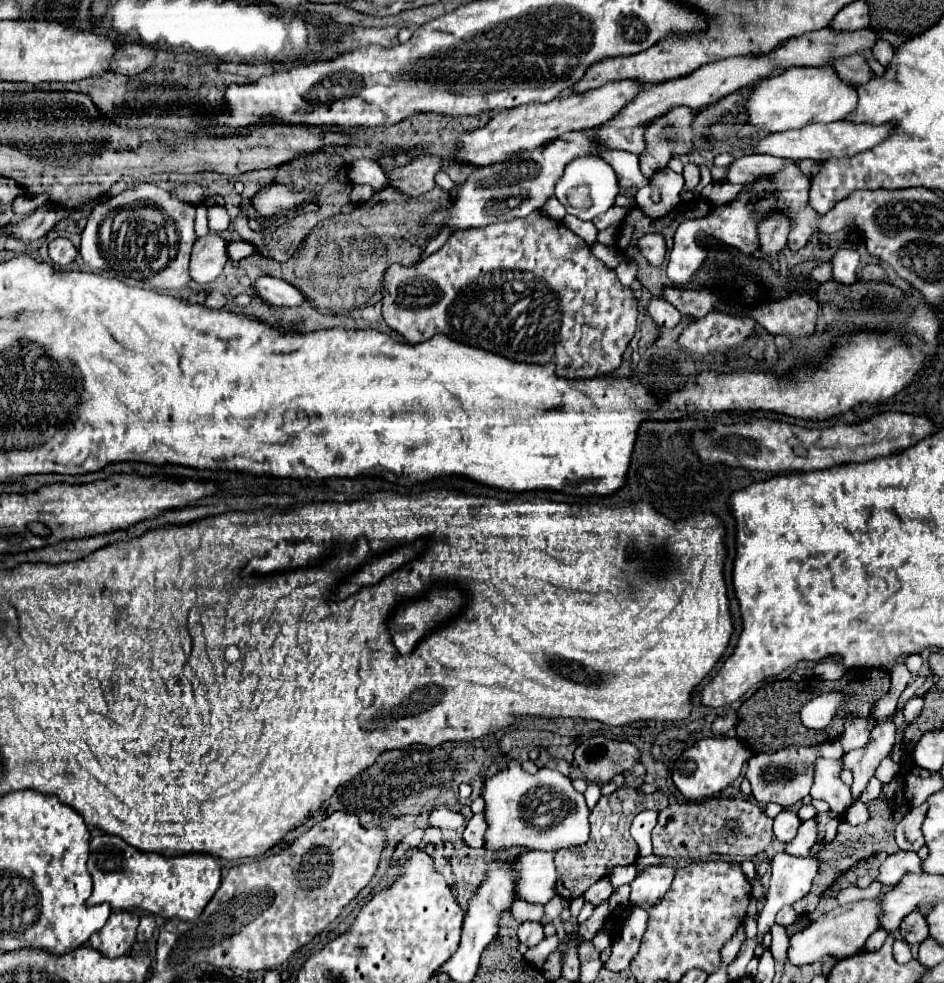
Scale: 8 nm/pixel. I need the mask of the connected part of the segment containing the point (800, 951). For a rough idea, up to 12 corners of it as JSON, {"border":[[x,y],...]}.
{"border":[[875,900],[843,904],[791,936],[789,962],[845,958],[881,928]]}

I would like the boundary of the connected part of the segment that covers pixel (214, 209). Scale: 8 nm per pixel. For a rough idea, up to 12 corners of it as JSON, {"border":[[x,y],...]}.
{"border":[[223,206],[209,208],[209,228],[223,232],[231,218]]}

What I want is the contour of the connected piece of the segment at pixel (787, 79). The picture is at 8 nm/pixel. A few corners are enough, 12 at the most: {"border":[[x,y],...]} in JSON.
{"border":[[831,66],[757,82],[745,102],[765,132],[843,120],[857,86]]}

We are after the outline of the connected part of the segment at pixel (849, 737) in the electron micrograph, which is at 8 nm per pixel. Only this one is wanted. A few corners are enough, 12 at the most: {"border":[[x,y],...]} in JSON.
{"border":[[851,718],[841,736],[843,750],[863,748],[873,718]]}

